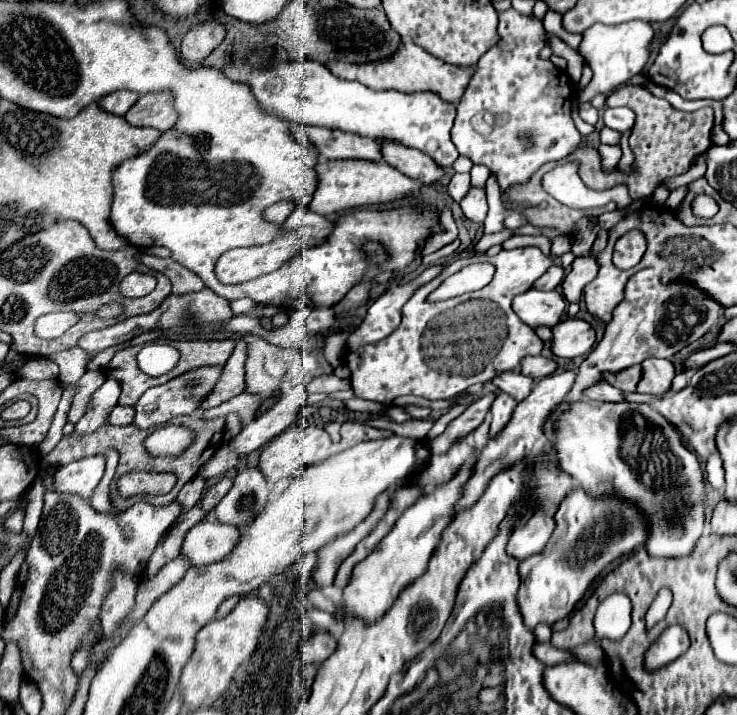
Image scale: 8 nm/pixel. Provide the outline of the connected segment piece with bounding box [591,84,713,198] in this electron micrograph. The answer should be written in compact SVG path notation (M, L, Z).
M635 84L621 86L606 99L606 104L612 108L627 106L635 112L635 126L631 130L633 134L629 136L629 144L635 154L633 172L627 174L615 168L611 172L611 178L605 182L605 186L597 184L591 188L611 188L617 184L627 184L631 198L645 198L653 194L653 190L663 178L685 174L691 168L693 160L711 146L711 128L713 128L711 106L695 112L681 112L675 110L667 100L653 96L645 86L635 86Z

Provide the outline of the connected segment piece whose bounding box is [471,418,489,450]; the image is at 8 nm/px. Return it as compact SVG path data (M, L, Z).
M489 418L477 428L477 430L473 430L473 446L477 448L477 450L481 450L485 444L487 444L487 434L489 434Z

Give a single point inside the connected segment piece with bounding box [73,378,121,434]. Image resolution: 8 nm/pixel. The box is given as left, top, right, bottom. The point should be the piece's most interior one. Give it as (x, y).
(104, 400)

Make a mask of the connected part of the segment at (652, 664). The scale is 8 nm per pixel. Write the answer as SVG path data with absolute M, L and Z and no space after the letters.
M669 626L645 652L645 670L657 672L669 662L675 662L689 648L689 636L681 626Z

